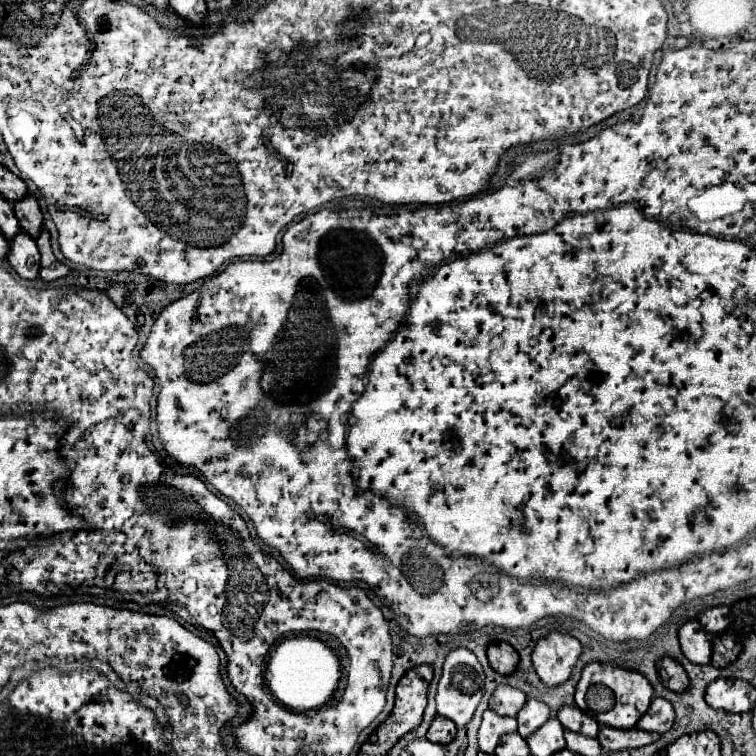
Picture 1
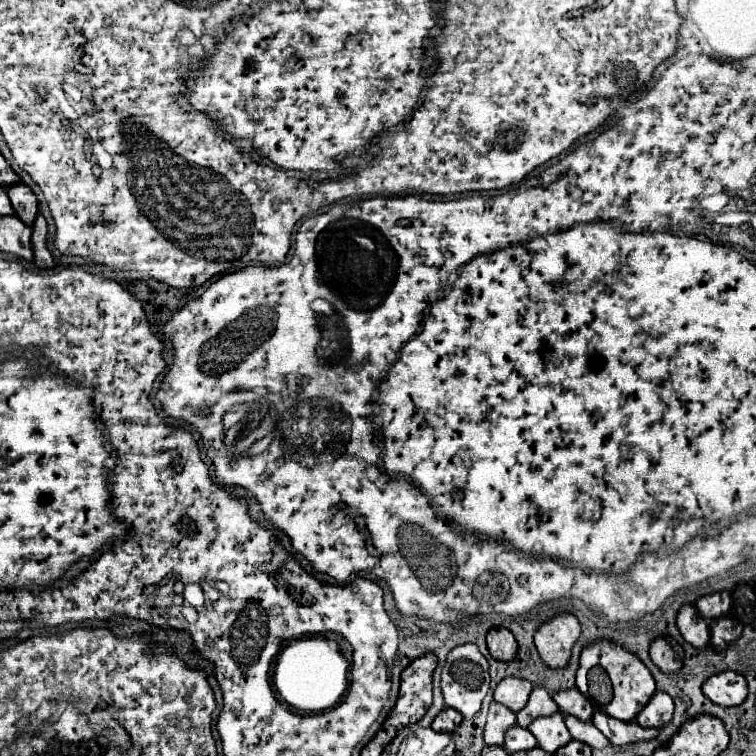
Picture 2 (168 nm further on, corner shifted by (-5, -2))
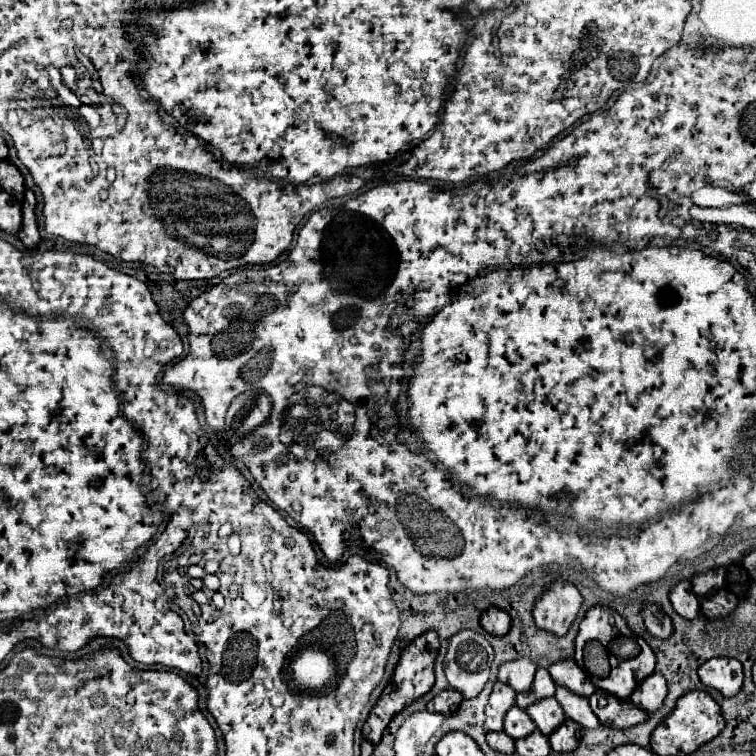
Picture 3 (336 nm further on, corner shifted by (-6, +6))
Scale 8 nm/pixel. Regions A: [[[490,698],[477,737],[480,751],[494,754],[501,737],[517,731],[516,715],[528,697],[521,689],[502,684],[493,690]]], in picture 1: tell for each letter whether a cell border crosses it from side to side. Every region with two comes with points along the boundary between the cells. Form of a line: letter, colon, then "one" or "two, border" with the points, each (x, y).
A: two, border (489, 709), (493, 709), (499, 715), (515, 717)

